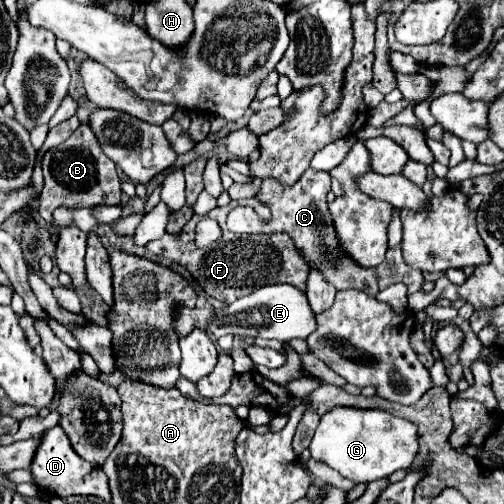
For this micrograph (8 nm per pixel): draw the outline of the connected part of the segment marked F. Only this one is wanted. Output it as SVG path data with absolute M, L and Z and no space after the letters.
M214 208L206 216L216 220L222 228L222 238L206 248L198 248L194 244L194 222L200 222L202 216L194 214L180 234L166 234L160 240L148 242L146 250L150 250L156 256L168 258L184 268L194 276L196 284L214 300L220 300L224 304L232 304L234 300L242 298L244 294L250 294L252 290L266 286L266 284L280 284L288 282L296 288L304 290L304 280L308 278L308 268L304 262L304 256L296 248L294 240L282 232L282 234L248 234L248 236L236 236L226 228L226 214L228 208Z

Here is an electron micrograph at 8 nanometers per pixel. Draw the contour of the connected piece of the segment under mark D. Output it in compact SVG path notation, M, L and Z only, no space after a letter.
M54 426L50 430L46 430L40 438L40 444L36 448L34 460L30 464L32 476L36 486L52 496L98 496L104 502L110 502L110 490L108 490L108 478L102 472L100 466L92 466L84 460L80 460L80 456L76 456L76 452L72 452L72 446L68 444L68 436L64 436L64 430L60 426Z

